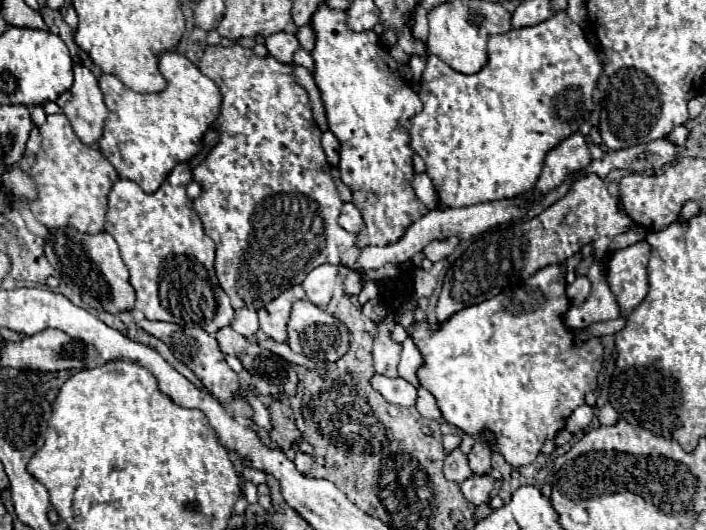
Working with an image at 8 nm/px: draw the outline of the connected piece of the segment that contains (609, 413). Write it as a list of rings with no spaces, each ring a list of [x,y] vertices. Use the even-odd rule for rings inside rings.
[[[605,404],[601,410],[599,410],[599,422],[603,426],[615,426],[619,420],[619,414],[615,412],[615,408],[611,404]]]

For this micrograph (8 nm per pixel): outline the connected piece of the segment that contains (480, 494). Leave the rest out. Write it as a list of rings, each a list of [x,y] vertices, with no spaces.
[[[471,476],[461,484],[463,496],[475,506],[485,504],[489,500],[491,490],[493,490],[493,478],[491,476]]]

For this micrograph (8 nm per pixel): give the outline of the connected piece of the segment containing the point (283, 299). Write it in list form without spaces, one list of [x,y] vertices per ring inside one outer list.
[[[297,286],[297,288],[285,290],[277,300],[271,300],[265,308],[259,310],[261,330],[275,342],[287,342],[285,328],[289,320],[289,308],[295,300],[303,300],[303,298],[305,298],[305,290]]]

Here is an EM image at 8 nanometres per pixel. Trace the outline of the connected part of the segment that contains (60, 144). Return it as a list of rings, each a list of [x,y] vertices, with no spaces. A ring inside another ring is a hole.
[[[65,114],[47,116],[45,124],[39,128],[41,148],[37,160],[29,172],[37,186],[37,198],[29,202],[29,210],[37,222],[47,228],[69,226],[85,234],[99,234],[105,230],[107,196],[111,186],[119,180],[113,164],[99,152],[77,140],[71,122]]]

